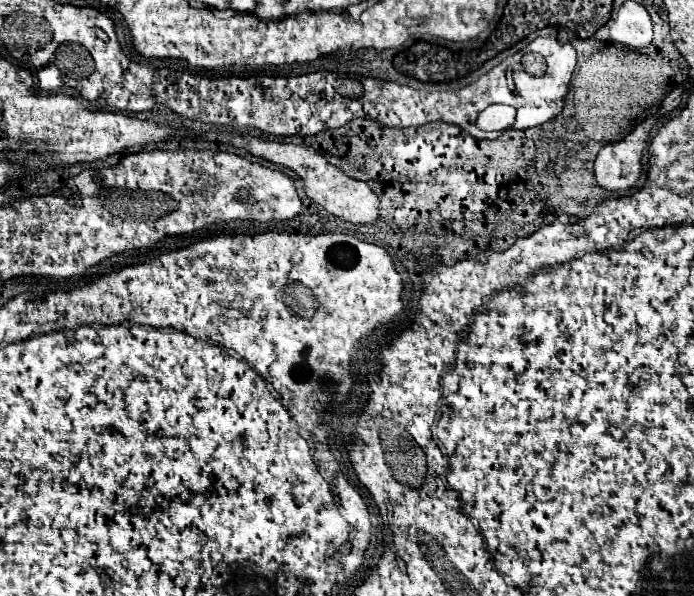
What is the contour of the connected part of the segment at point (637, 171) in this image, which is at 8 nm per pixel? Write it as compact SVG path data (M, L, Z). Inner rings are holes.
M628 135L624 141L604 145L594 161L598 185L610 193L630 191L642 175L642 151L646 143L646 139Z

